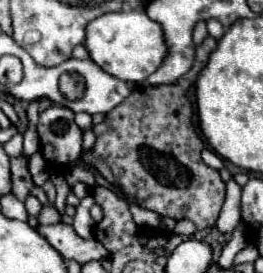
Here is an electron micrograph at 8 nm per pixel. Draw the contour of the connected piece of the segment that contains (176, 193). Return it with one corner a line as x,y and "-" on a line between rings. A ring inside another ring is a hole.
207,37
205,43
197,47
195,65
185,77
181,77
177,87
175,85
161,85
161,87
147,87
147,91
141,87
135,89
125,101
121,101
113,111
107,113
103,123
93,127
95,135
97,135
97,143
95,143
93,151
83,153
83,161
87,165
93,165
111,185
115,185
125,195
129,195
131,201
135,201
137,205
151,209
163,217
171,217
177,221
189,219
197,225
199,231
215,227
221,205
225,201
225,183
223,183
219,171
211,169
201,159
201,151
205,145
203,145
201,137
197,135
195,125
191,123
193,103
187,93
195,85
197,75
207,65
209,55
215,51
215,47
217,47
217,41
211,37

